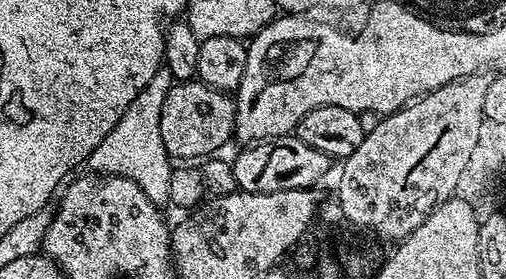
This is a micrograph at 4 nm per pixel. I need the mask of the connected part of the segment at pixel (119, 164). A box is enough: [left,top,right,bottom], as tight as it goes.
[88,66,172,206]

